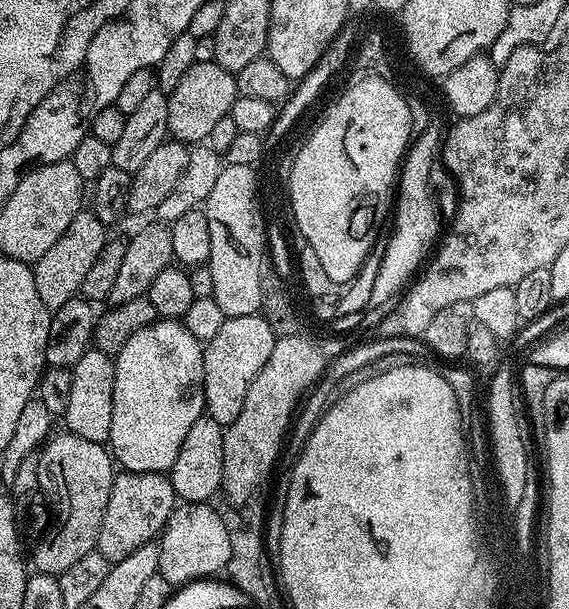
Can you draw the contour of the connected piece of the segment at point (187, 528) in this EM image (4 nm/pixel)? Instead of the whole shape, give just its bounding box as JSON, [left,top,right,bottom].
[158,502,230,589]

